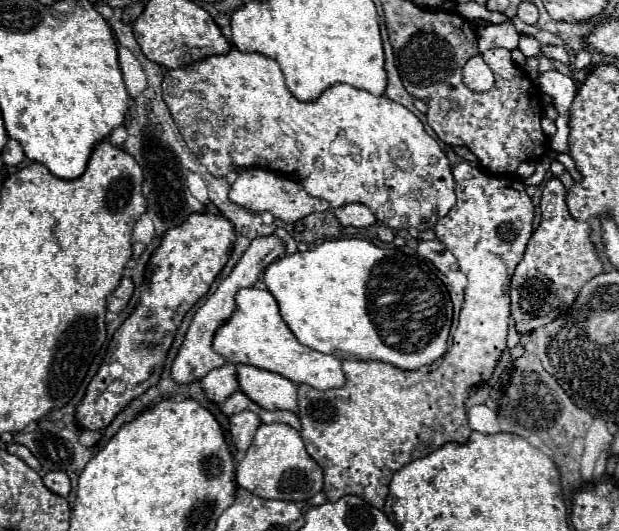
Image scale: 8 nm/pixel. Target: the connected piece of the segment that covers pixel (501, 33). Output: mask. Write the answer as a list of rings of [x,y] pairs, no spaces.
[[[503,22],[503,24],[487,24],[481,32],[479,32],[479,50],[485,52],[493,46],[501,46],[509,50],[509,40],[519,40],[519,34],[515,30],[515,26],[511,22]]]

